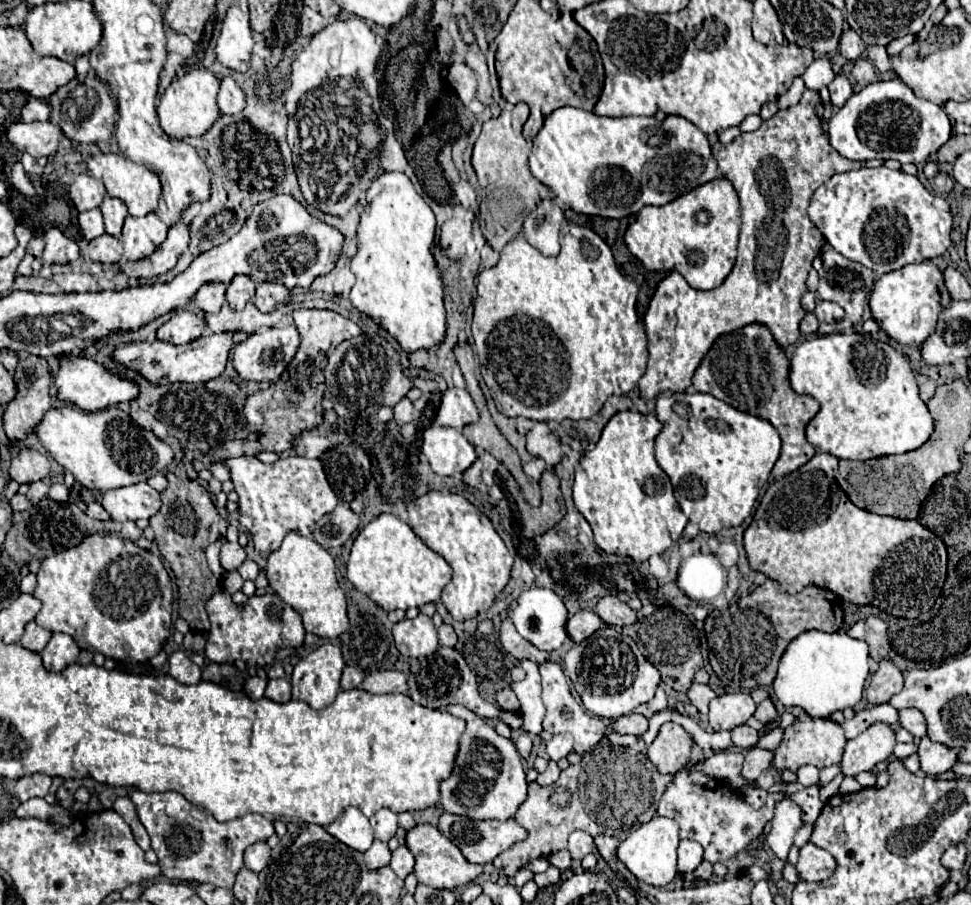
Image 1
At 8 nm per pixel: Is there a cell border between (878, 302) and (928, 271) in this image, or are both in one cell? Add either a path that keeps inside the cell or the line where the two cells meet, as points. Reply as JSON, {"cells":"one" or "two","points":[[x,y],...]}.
{"cells":"one","points":[[884,284],[898,281]]}

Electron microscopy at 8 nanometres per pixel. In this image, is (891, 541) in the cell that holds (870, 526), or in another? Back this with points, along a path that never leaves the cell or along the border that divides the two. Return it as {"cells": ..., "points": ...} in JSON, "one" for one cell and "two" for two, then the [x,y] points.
{"cells":"one","points":[[881,533]]}

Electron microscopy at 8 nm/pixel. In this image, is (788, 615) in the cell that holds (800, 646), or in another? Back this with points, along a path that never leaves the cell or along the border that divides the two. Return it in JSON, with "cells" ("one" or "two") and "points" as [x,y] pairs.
{"cells":"two","points":[[772,685],[778,671],[779,661],[785,649],[787,649],[789,643],[795,637],[810,630],[834,633],[843,629]]}

